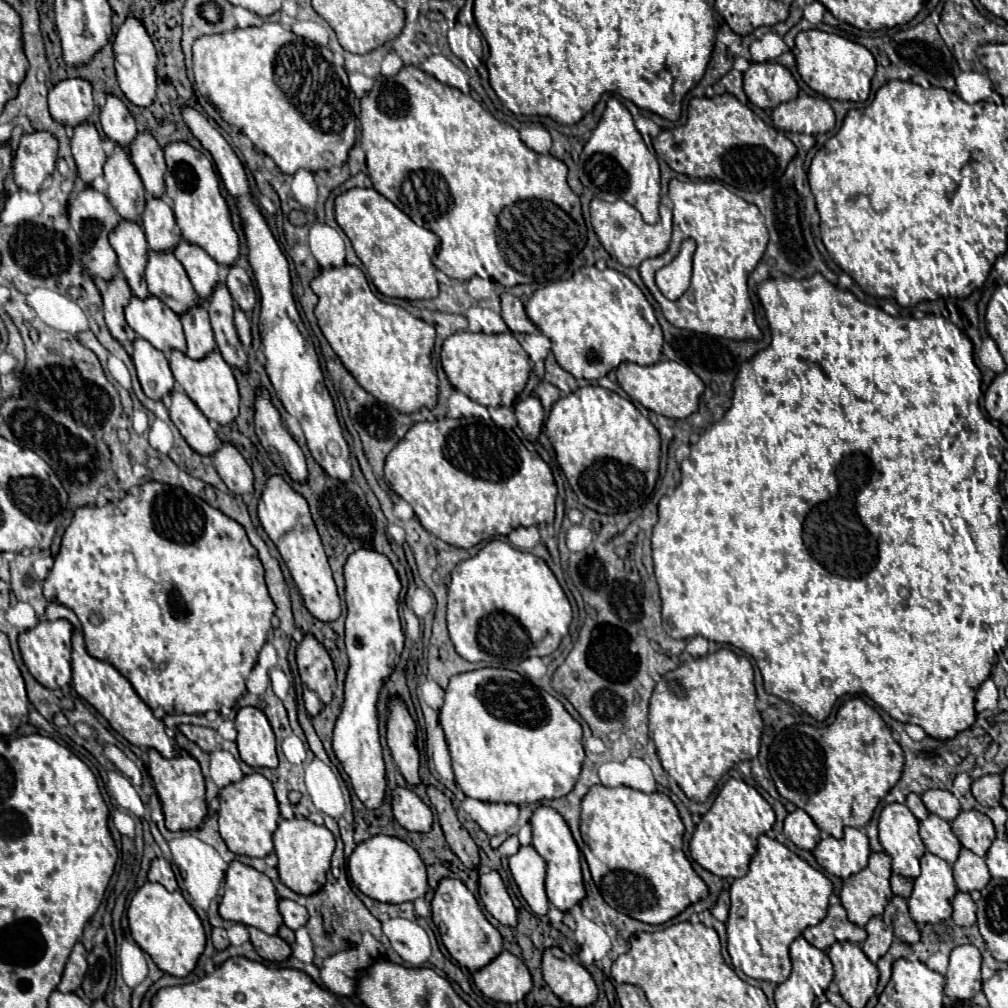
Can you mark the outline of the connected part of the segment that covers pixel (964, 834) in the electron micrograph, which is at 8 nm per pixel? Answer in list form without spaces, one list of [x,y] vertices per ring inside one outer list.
[[[964,810],[952,820],[952,832],[958,834],[958,840],[964,848],[972,850],[978,856],[986,856],[994,840],[992,820],[978,810]]]

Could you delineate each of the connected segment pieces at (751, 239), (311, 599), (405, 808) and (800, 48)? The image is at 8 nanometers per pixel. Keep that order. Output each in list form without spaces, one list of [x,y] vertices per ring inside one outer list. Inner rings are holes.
[[[670,180],[668,196],[674,206],[672,248],[666,256],[648,258],[638,268],[646,288],[660,304],[664,318],[672,326],[692,332],[704,332],[728,340],[760,340],[762,332],[754,322],[754,308],[746,286],[748,274],[756,268],[768,244],[768,230],[760,210],[726,190],[718,180]],[[686,238],[696,240],[691,283],[689,289],[672,302],[656,288],[654,272],[674,258],[676,248]]]
[[[272,476],[268,478],[262,498],[258,502],[258,518],[260,518],[260,526],[264,528],[268,538],[274,542],[284,564],[288,566],[292,580],[304,600],[306,610],[320,622],[336,620],[340,616],[342,606],[340,606],[340,598],[338,598],[338,590],[332,578],[328,558],[320,544],[320,536],[316,532],[306,500],[300,494],[296,494],[282,476]]]
[[[398,786],[392,794],[392,808],[396,822],[408,832],[430,832],[432,812],[412,790]]]
[[[808,30],[796,36],[796,66],[800,78],[828,100],[864,102],[870,94],[870,82],[876,70],[874,56],[864,46],[850,42],[838,34]]]

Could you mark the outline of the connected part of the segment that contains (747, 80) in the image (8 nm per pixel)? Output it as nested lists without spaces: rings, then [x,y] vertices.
[[[778,62],[750,64],[744,72],[744,92],[758,108],[776,108],[798,96],[798,84],[788,68]]]

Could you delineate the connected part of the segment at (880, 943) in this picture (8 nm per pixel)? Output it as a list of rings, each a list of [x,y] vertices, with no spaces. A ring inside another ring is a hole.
[[[872,918],[866,924],[866,932],[868,932],[868,938],[862,944],[862,950],[872,962],[878,962],[892,944],[892,930],[882,922],[882,918]]]

